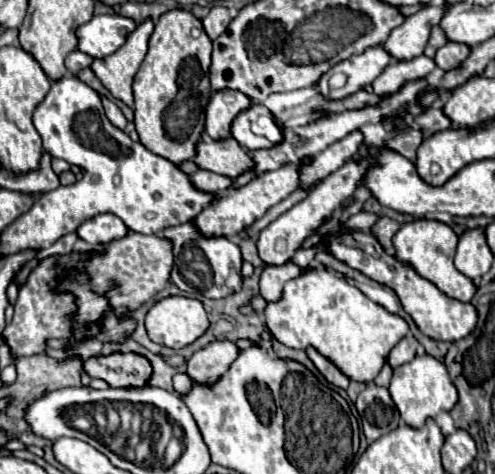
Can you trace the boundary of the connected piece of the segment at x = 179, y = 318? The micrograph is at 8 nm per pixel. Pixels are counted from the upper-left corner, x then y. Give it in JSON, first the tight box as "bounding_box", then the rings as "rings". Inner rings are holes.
{"bounding_box":[146,297,210,349],"rings":[[[164,297],[150,307],[146,315],[146,331],[154,343],[182,349],[196,341],[210,321],[198,299]]]}

